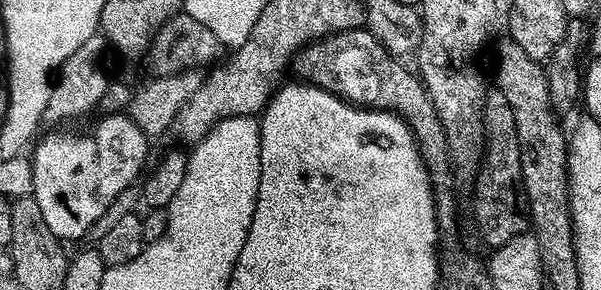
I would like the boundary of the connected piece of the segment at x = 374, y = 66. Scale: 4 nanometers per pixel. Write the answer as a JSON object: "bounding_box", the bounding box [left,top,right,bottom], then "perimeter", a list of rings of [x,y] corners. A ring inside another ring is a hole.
{"bounding_box":[311,29,456,236],"perimeter":[[[348,29],[348,39],[353,40],[356,47],[348,47],[348,79],[315,79],[311,84],[320,87],[339,99],[354,103],[357,107],[371,107],[377,111],[394,111],[405,119],[408,128],[416,136],[420,145],[420,155],[432,176],[432,186],[436,197],[436,224],[445,236],[456,231],[456,195],[452,192],[454,184],[453,166],[449,162],[447,133],[442,121],[428,96],[427,89],[418,74],[408,72],[401,60],[392,55],[377,42],[367,29]]]}

